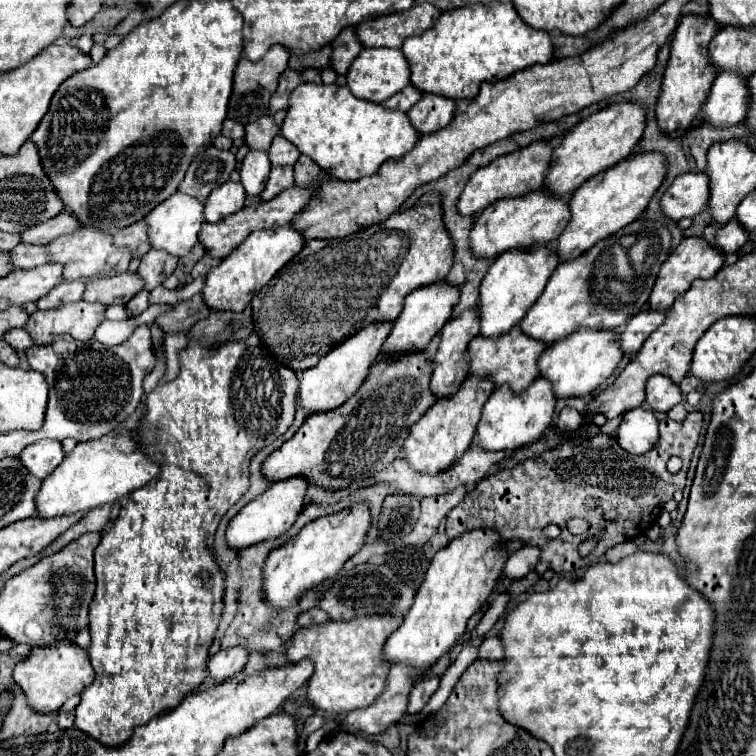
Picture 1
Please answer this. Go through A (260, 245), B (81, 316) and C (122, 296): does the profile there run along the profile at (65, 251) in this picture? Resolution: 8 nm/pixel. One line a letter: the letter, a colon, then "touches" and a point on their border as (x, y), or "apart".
A: apart
B: apart
C: touches (106, 276)

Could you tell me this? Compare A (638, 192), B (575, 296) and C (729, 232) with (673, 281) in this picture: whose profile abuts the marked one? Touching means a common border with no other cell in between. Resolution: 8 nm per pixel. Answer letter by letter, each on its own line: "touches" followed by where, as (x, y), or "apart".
A: apart
B: touches (655, 278)
C: touches (713, 245)

